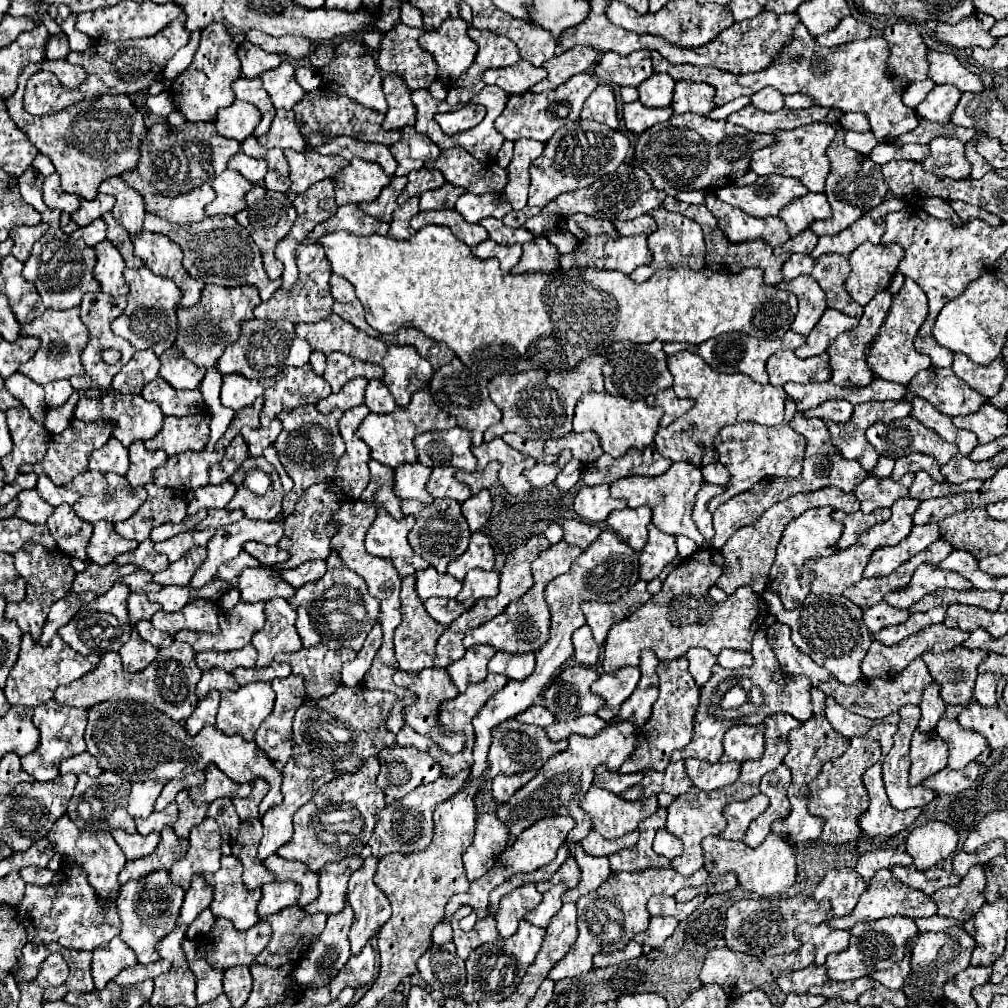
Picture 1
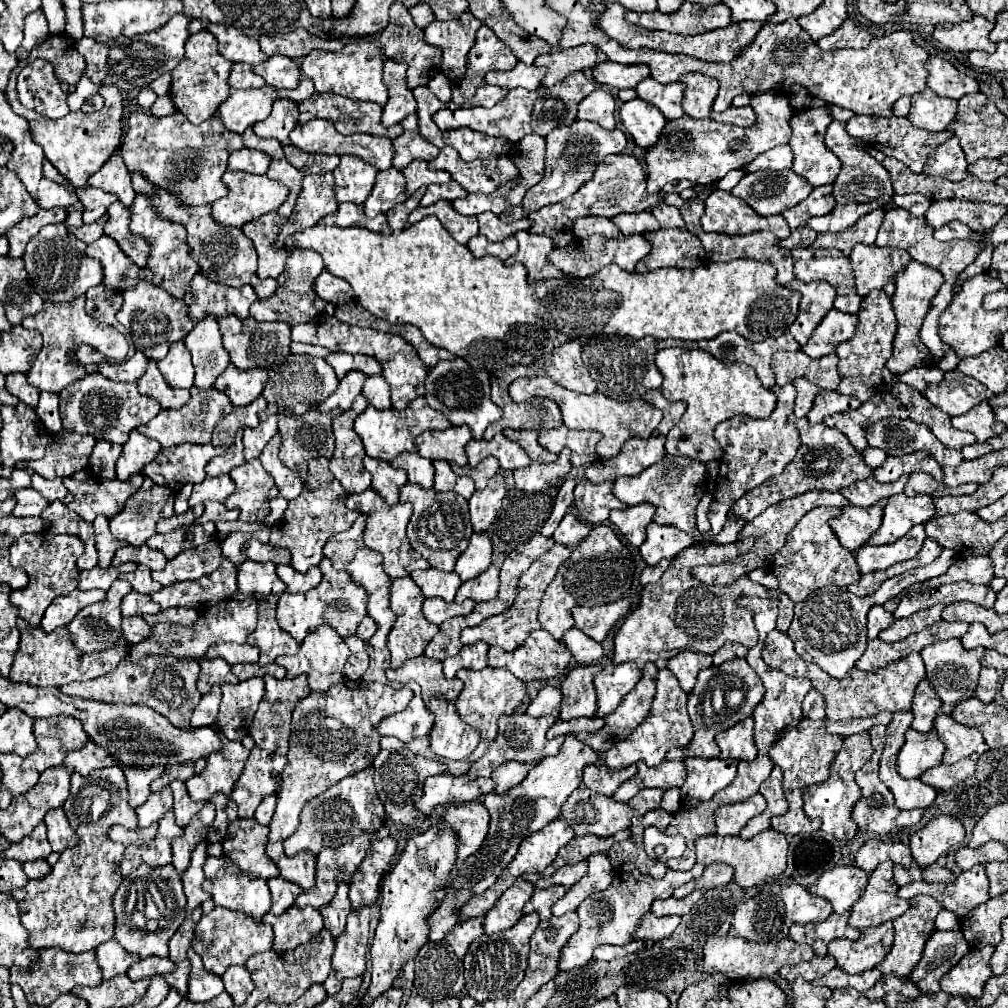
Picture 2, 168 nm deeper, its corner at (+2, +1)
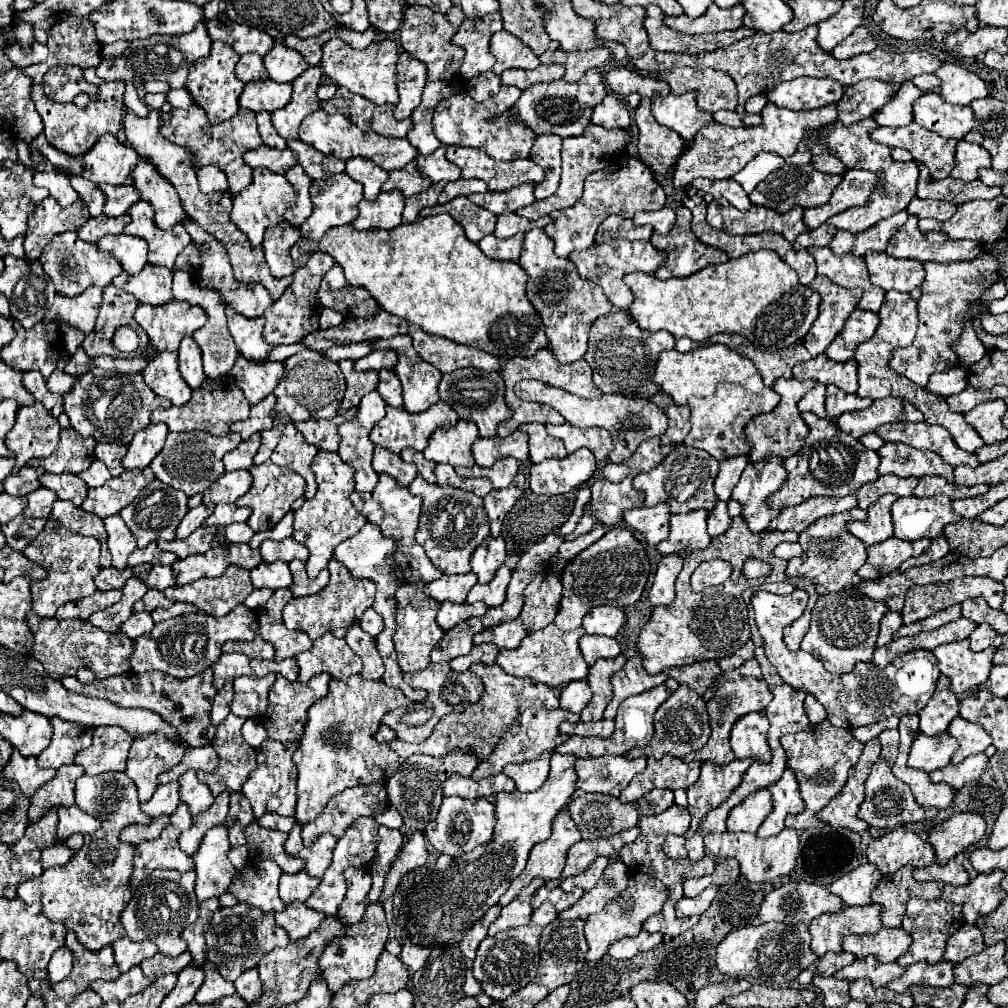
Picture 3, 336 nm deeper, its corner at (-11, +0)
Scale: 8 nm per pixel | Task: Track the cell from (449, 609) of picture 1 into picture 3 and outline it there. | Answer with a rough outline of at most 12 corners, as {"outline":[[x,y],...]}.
{"outline":[[443,601],[437,613],[441,629],[469,617],[481,617],[485,603]]}

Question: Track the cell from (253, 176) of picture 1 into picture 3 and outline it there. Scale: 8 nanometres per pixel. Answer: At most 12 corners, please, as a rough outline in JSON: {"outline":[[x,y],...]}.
{"outline":[[267,145],[243,155],[249,167],[285,173],[297,163],[291,149]]}

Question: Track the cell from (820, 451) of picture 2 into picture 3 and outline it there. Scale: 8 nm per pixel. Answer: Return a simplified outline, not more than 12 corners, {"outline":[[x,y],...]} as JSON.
{"outline":[[817,415],[771,509],[845,497],[879,477],[879,455]]}

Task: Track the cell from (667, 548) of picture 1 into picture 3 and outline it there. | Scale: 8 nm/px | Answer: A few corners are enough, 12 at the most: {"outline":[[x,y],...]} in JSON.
{"outline":[[707,511],[671,515],[661,555],[687,557],[711,543]]}

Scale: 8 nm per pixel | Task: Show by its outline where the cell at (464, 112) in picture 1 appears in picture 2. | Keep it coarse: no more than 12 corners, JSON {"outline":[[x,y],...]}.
{"outline":[[584,72],[552,88],[514,88],[492,108],[444,108],[442,130],[518,142],[576,120],[596,90]]}

